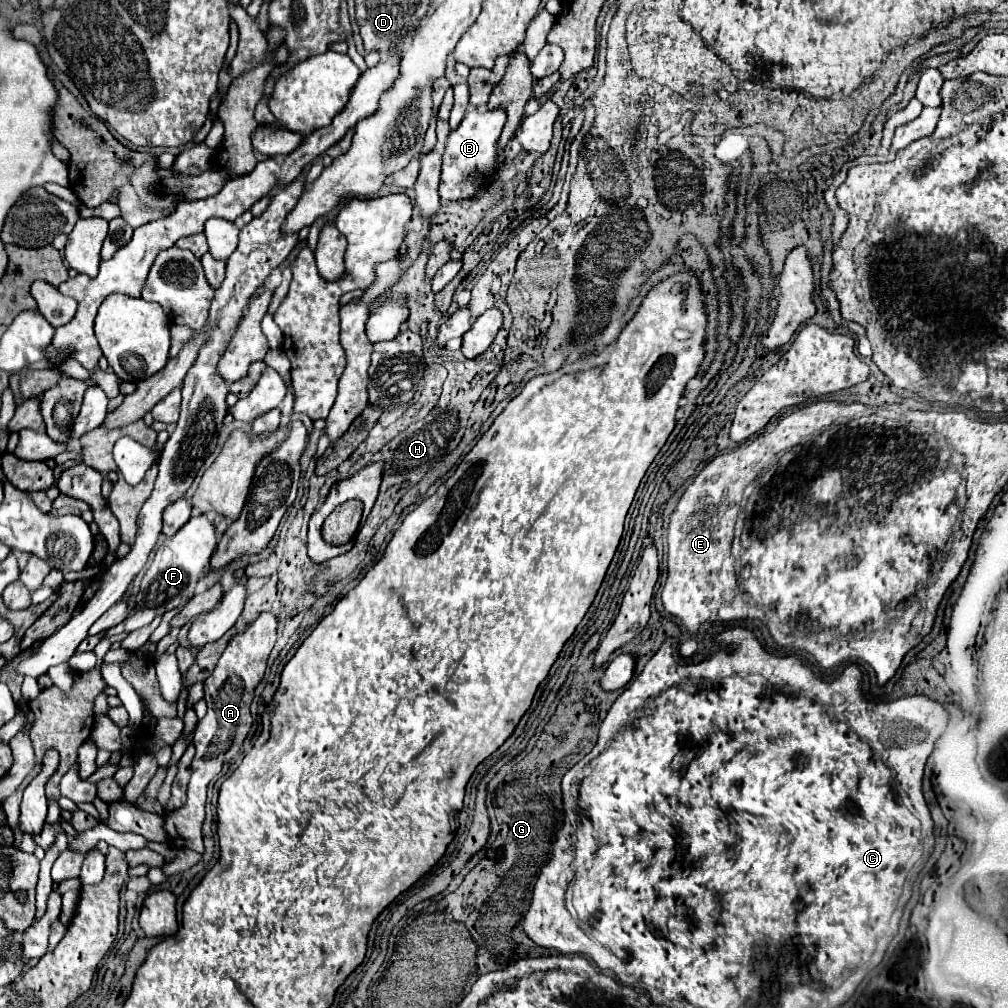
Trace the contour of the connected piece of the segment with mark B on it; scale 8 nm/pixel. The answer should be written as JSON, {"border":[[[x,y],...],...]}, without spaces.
{"border":[[[471,106],[467,110],[459,128],[449,134],[447,148],[443,154],[443,170],[439,184],[439,196],[443,200],[457,200],[471,196],[485,184],[489,184],[489,180],[493,180],[497,168],[497,140],[503,124],[505,124],[505,112],[501,108],[481,112]]]}

